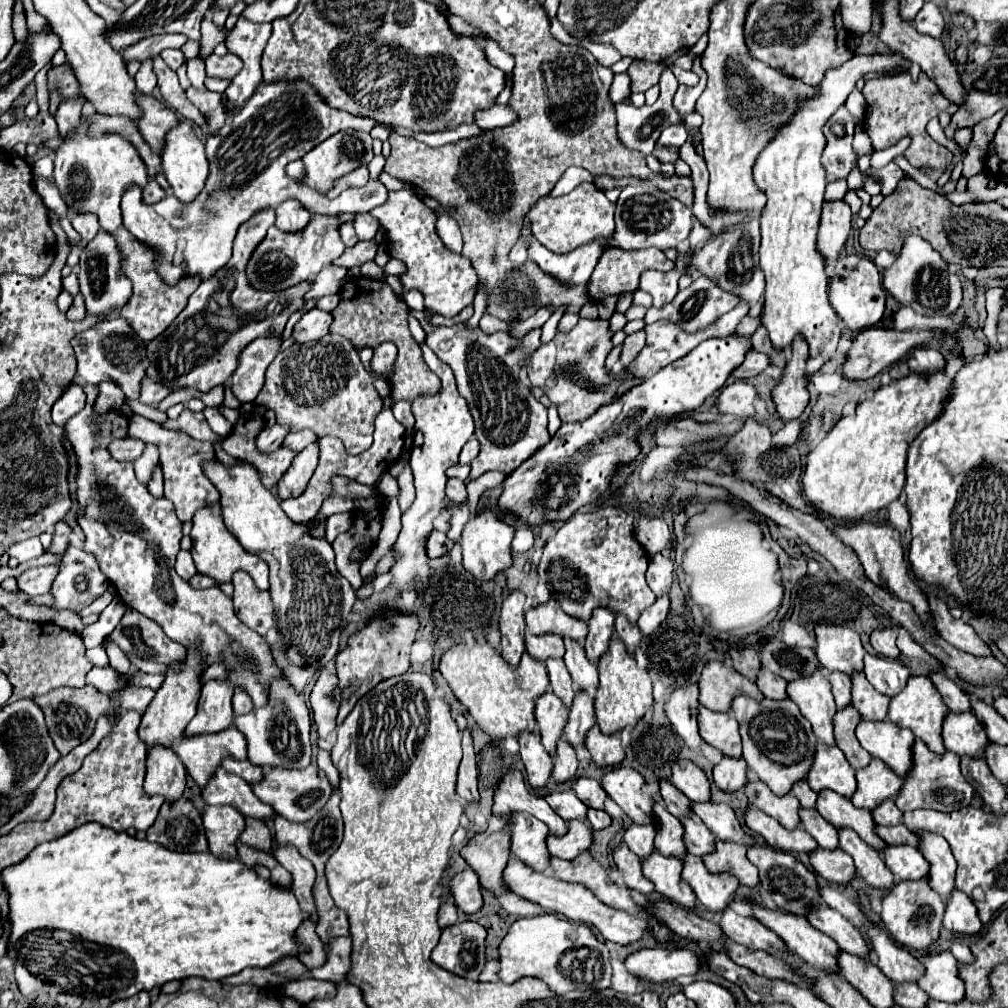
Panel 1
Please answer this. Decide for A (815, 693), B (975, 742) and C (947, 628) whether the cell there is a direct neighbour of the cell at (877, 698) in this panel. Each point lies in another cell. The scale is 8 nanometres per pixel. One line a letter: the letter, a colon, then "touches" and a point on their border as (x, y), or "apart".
A: apart
B: apart
C: apart

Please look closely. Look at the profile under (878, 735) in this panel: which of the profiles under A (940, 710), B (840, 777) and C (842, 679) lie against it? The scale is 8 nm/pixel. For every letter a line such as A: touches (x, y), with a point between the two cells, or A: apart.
A: touches (902, 728)
B: apart
C: apart

